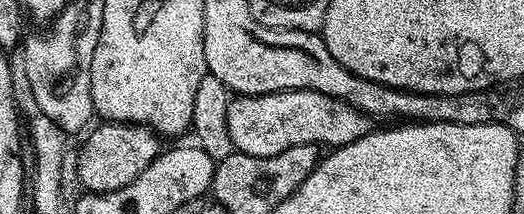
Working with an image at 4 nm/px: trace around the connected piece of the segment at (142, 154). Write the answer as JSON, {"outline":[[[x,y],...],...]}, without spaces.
{"outline":[[[125,121],[95,124],[82,138],[76,156],[78,178],[87,193],[111,193],[120,191],[120,187],[128,187],[128,183],[132,183],[140,171],[147,169],[160,152],[159,134],[144,125],[128,125]]]}

